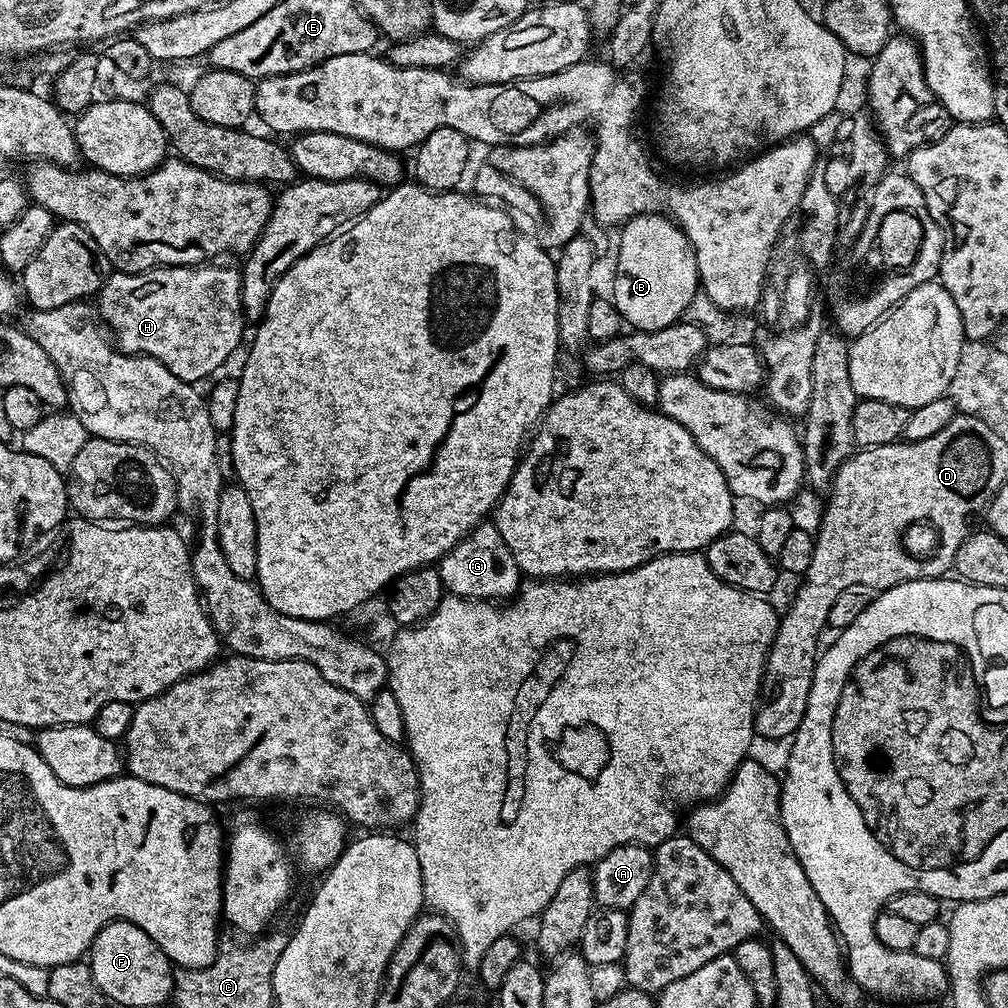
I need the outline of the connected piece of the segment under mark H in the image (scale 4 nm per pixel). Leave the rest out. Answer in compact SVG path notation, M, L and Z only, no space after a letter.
M205 262L195 266L161 266L151 268L149 272L113 271L100 288L98 293L99 300L100 316L112 327L113 333L111 332L111 335L114 337L115 347L119 348L121 352L128 353L129 356L149 356L154 358L158 362L162 362L162 366L166 366L166 370L170 370L170 374L189 382L200 382L196 380L204 380L211 372L218 371L235 354L236 347L239 346L240 339L244 336L244 327L246 327L244 311L242 310L242 294L240 293L240 268L236 266L227 268L224 262Z

